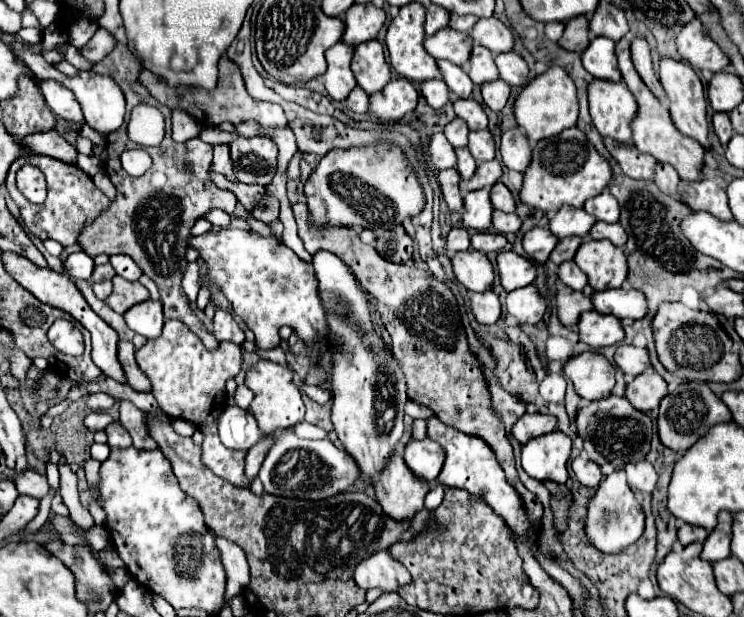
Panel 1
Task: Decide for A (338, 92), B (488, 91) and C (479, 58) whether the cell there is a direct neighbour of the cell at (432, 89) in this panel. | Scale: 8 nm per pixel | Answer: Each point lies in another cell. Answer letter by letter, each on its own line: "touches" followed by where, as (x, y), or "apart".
A: apart
B: apart
C: apart

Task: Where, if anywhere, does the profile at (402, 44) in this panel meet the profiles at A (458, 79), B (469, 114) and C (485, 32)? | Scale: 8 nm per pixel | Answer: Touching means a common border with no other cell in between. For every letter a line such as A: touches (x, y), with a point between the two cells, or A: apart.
A: touches (439, 69)
B: apart
C: apart

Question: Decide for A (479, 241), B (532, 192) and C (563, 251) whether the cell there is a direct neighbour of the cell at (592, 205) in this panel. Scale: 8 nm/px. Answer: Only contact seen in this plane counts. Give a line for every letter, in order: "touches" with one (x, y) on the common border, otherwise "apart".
A: apart
B: touches (593, 196)
C: apart

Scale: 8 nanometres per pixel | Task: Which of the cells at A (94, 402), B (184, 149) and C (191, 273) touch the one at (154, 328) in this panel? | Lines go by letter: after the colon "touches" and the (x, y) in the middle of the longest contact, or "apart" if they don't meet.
A: apart
B: touches (162, 309)
C: apart

